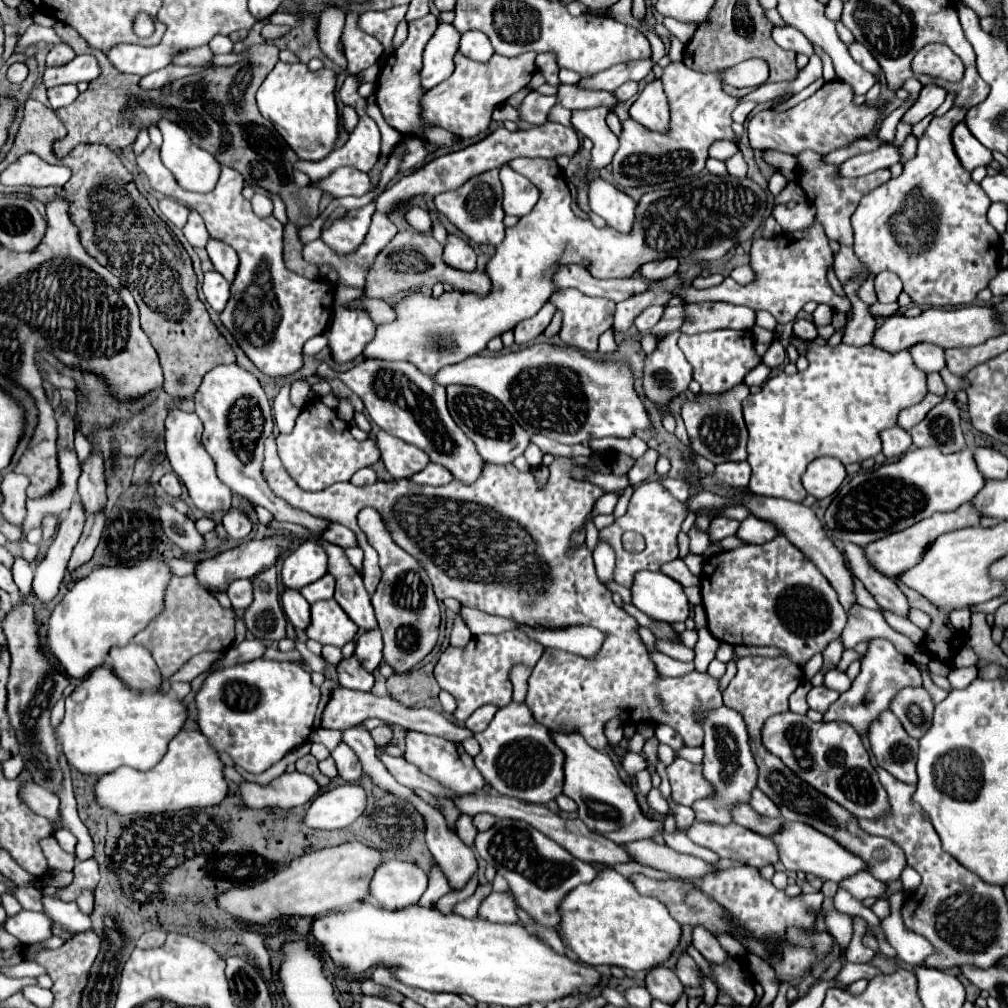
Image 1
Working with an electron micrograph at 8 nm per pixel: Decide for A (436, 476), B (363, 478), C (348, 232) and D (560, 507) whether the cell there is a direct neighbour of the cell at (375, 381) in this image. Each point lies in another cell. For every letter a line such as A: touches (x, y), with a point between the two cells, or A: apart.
A: touches (444, 467)
B: apart
C: apart
D: touches (472, 482)

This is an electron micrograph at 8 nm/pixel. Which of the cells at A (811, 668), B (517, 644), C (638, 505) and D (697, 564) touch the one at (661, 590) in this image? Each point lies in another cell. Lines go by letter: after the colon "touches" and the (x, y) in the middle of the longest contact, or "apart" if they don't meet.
A: apart
B: apart
C: touches (642, 570)
D: apart

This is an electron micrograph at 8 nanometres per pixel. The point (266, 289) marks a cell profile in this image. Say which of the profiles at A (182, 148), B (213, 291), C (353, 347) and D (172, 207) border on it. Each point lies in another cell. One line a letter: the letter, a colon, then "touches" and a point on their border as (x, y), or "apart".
A: touches (180, 184)
B: touches (229, 297)
C: touches (329, 319)
D: touches (185, 204)

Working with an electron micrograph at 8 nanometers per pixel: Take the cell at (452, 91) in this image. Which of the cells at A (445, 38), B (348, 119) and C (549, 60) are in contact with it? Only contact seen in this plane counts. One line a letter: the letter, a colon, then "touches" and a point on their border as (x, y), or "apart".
A: touches (448, 76)
B: apart
C: touches (535, 62)

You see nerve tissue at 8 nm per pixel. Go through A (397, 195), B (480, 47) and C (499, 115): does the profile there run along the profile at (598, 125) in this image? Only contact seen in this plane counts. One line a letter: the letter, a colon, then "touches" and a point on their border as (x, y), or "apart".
A: touches (576, 129)
B: apart
C: apart

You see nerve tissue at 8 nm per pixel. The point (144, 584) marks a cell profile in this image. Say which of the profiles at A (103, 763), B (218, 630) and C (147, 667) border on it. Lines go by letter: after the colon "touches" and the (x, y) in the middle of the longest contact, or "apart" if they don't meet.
A: touches (92, 670)
B: touches (160, 612)
C: touches (117, 646)

